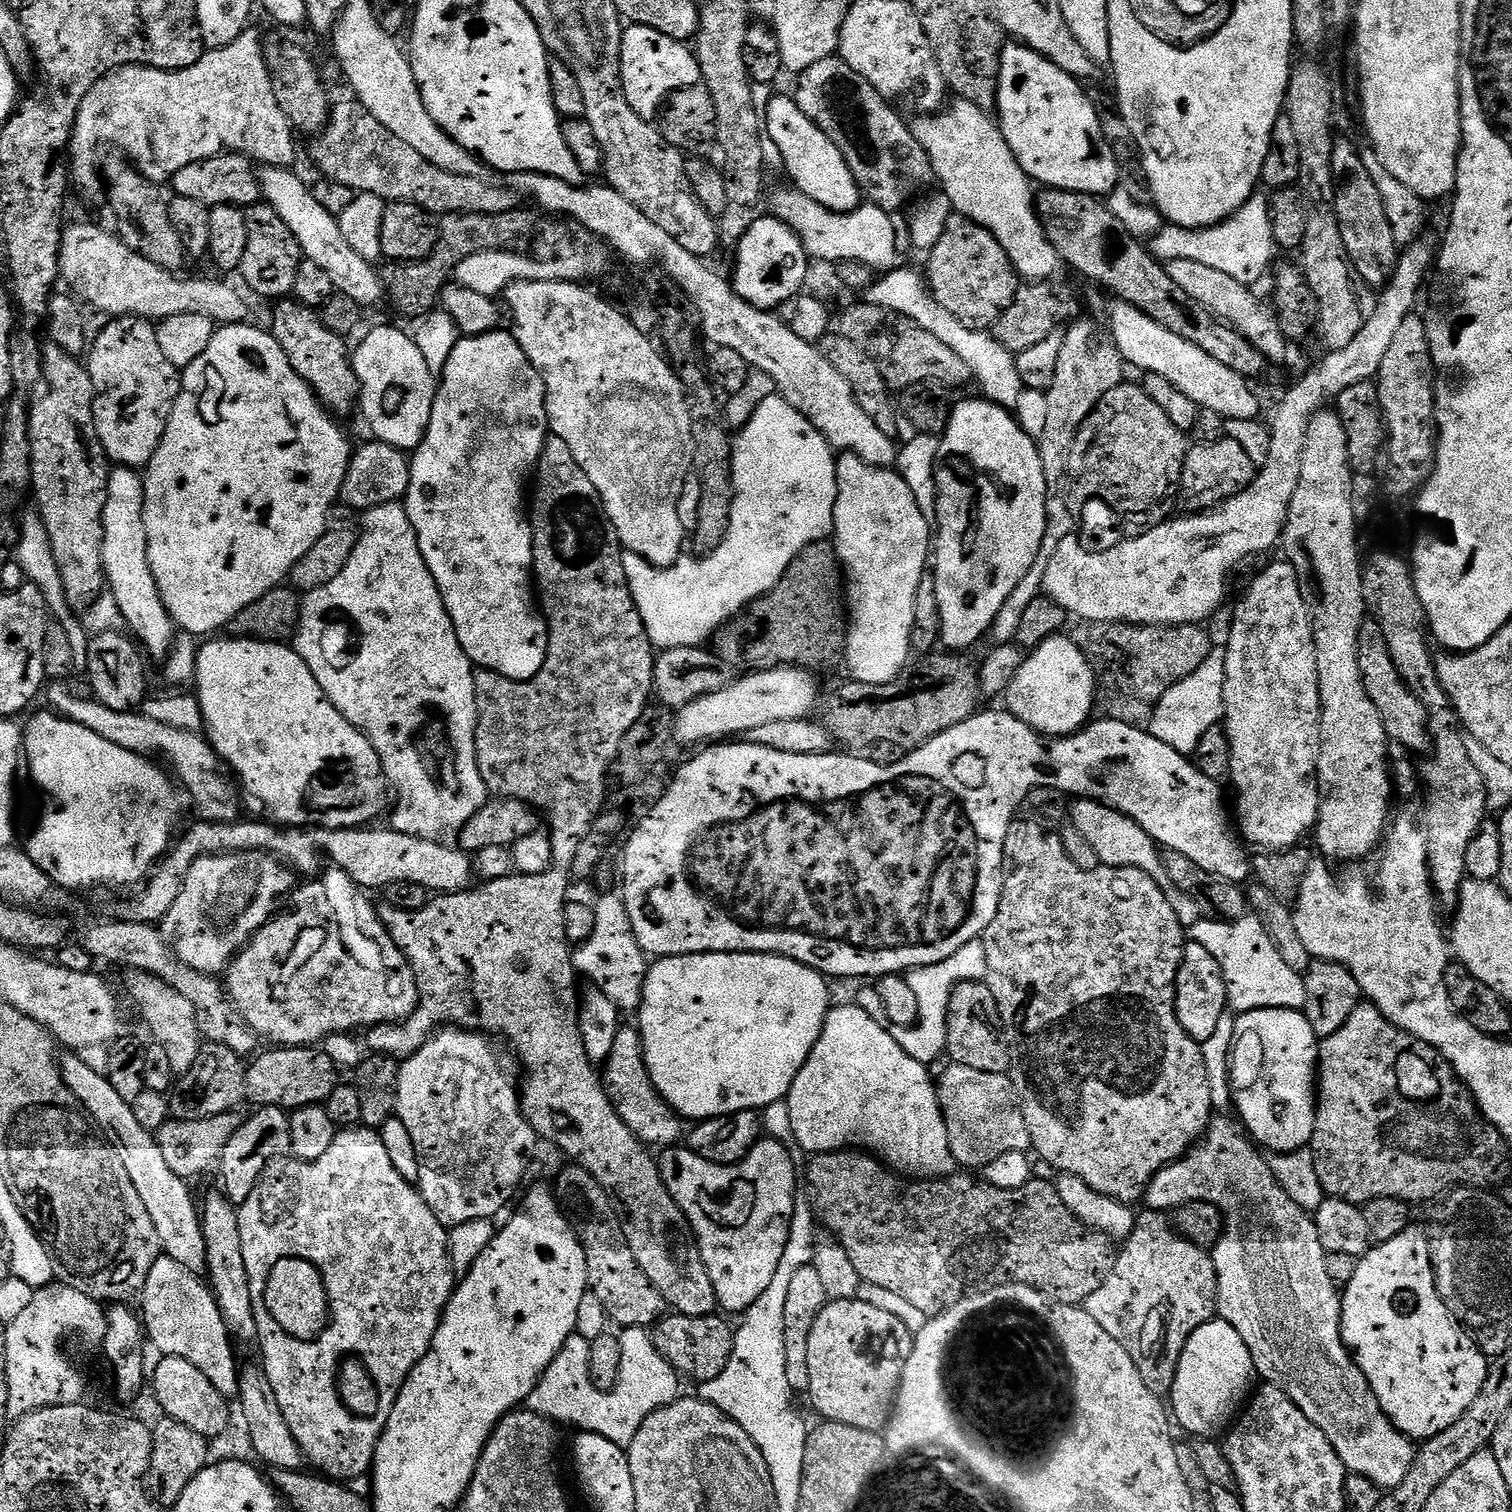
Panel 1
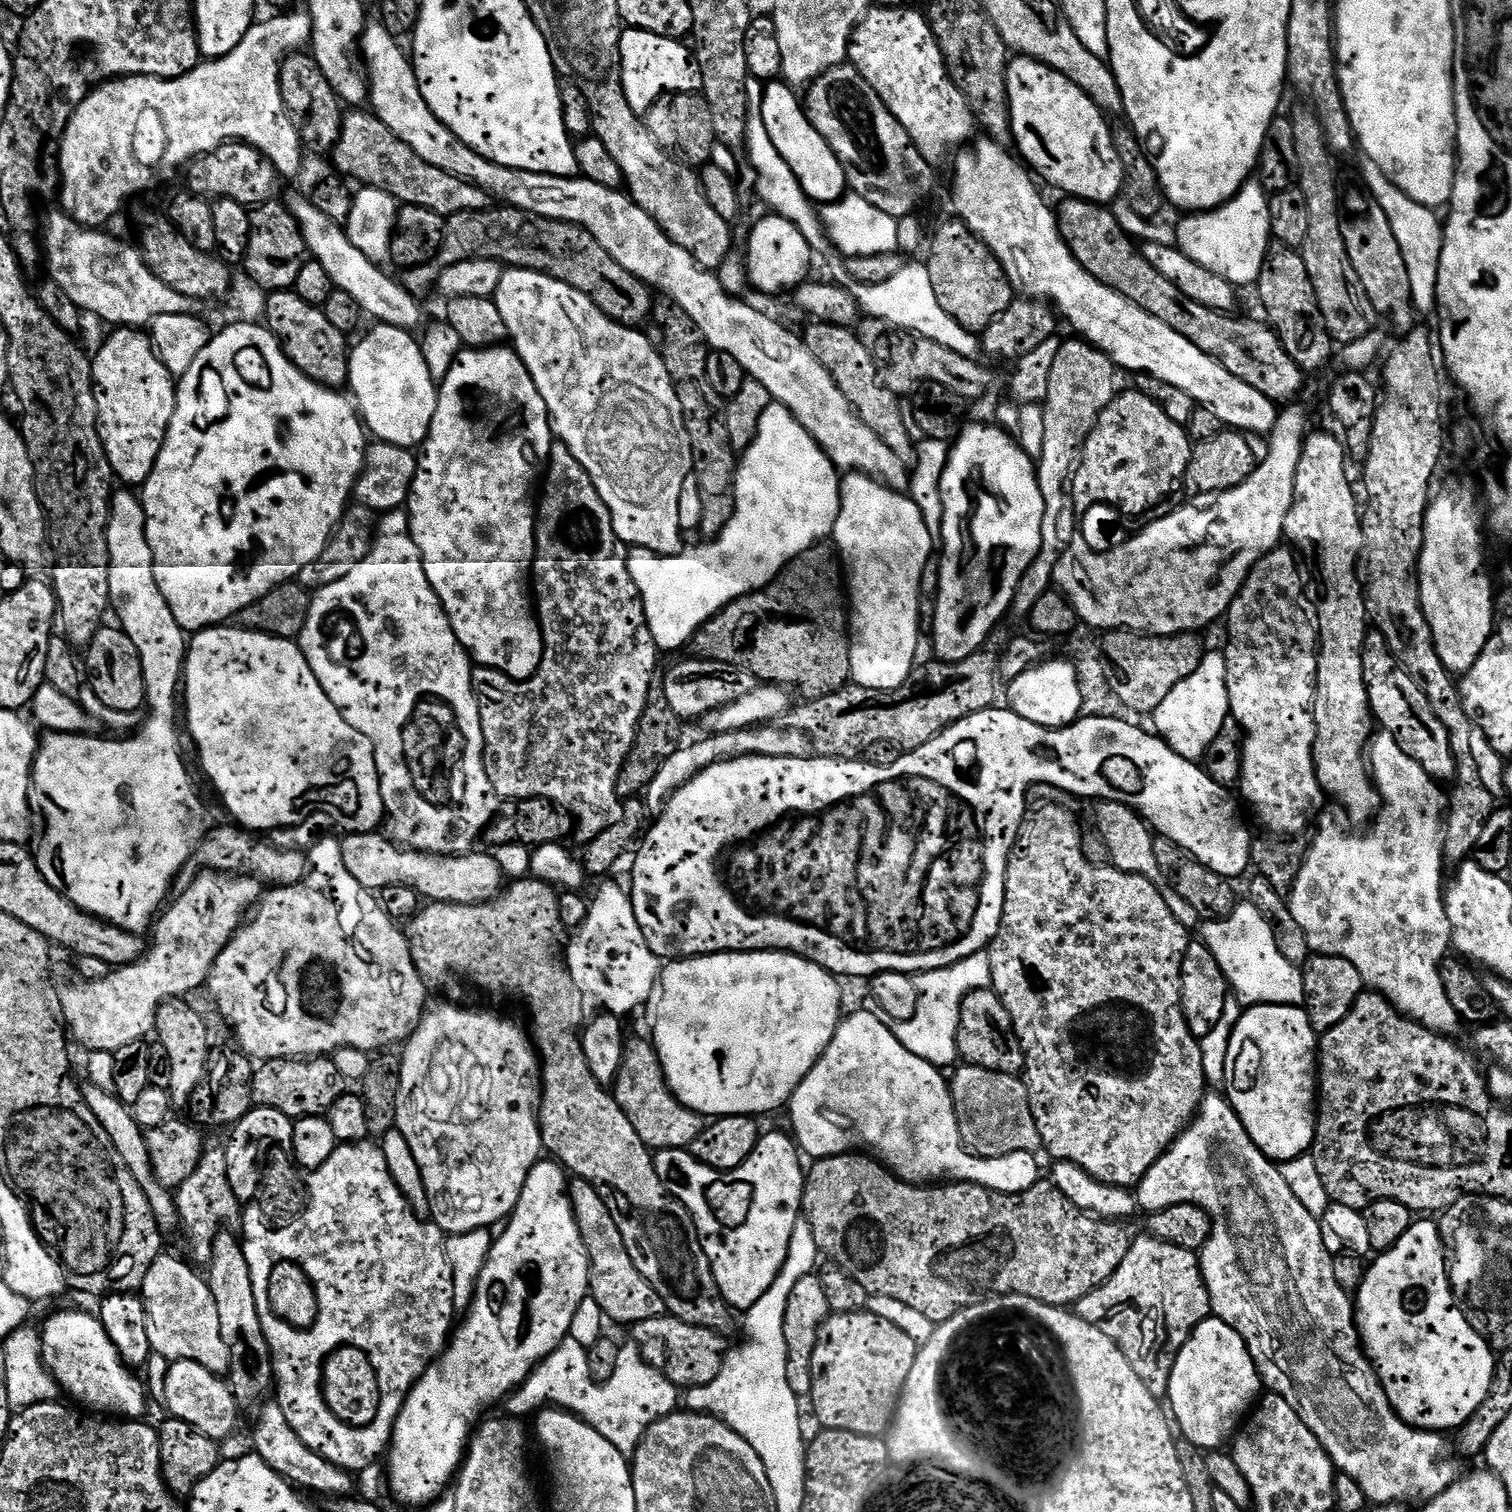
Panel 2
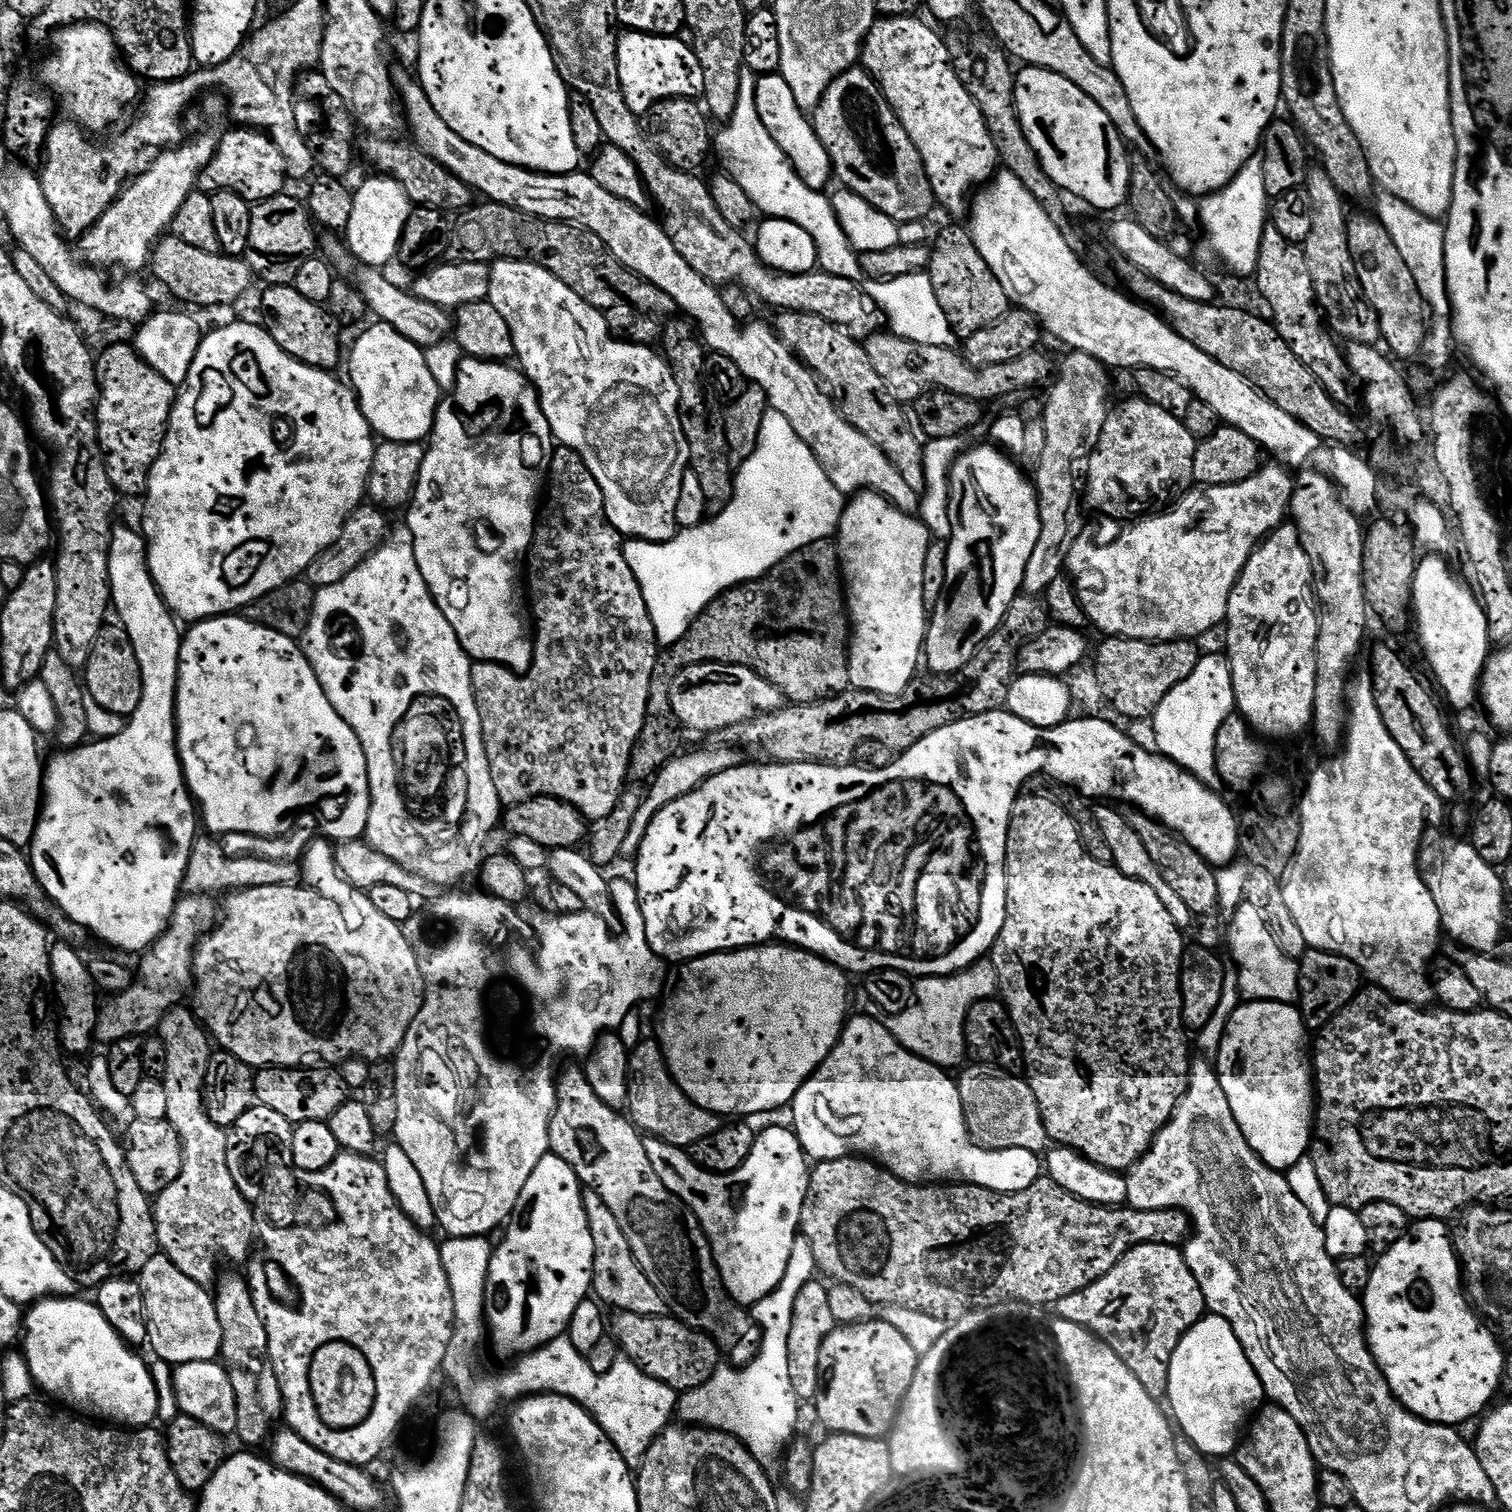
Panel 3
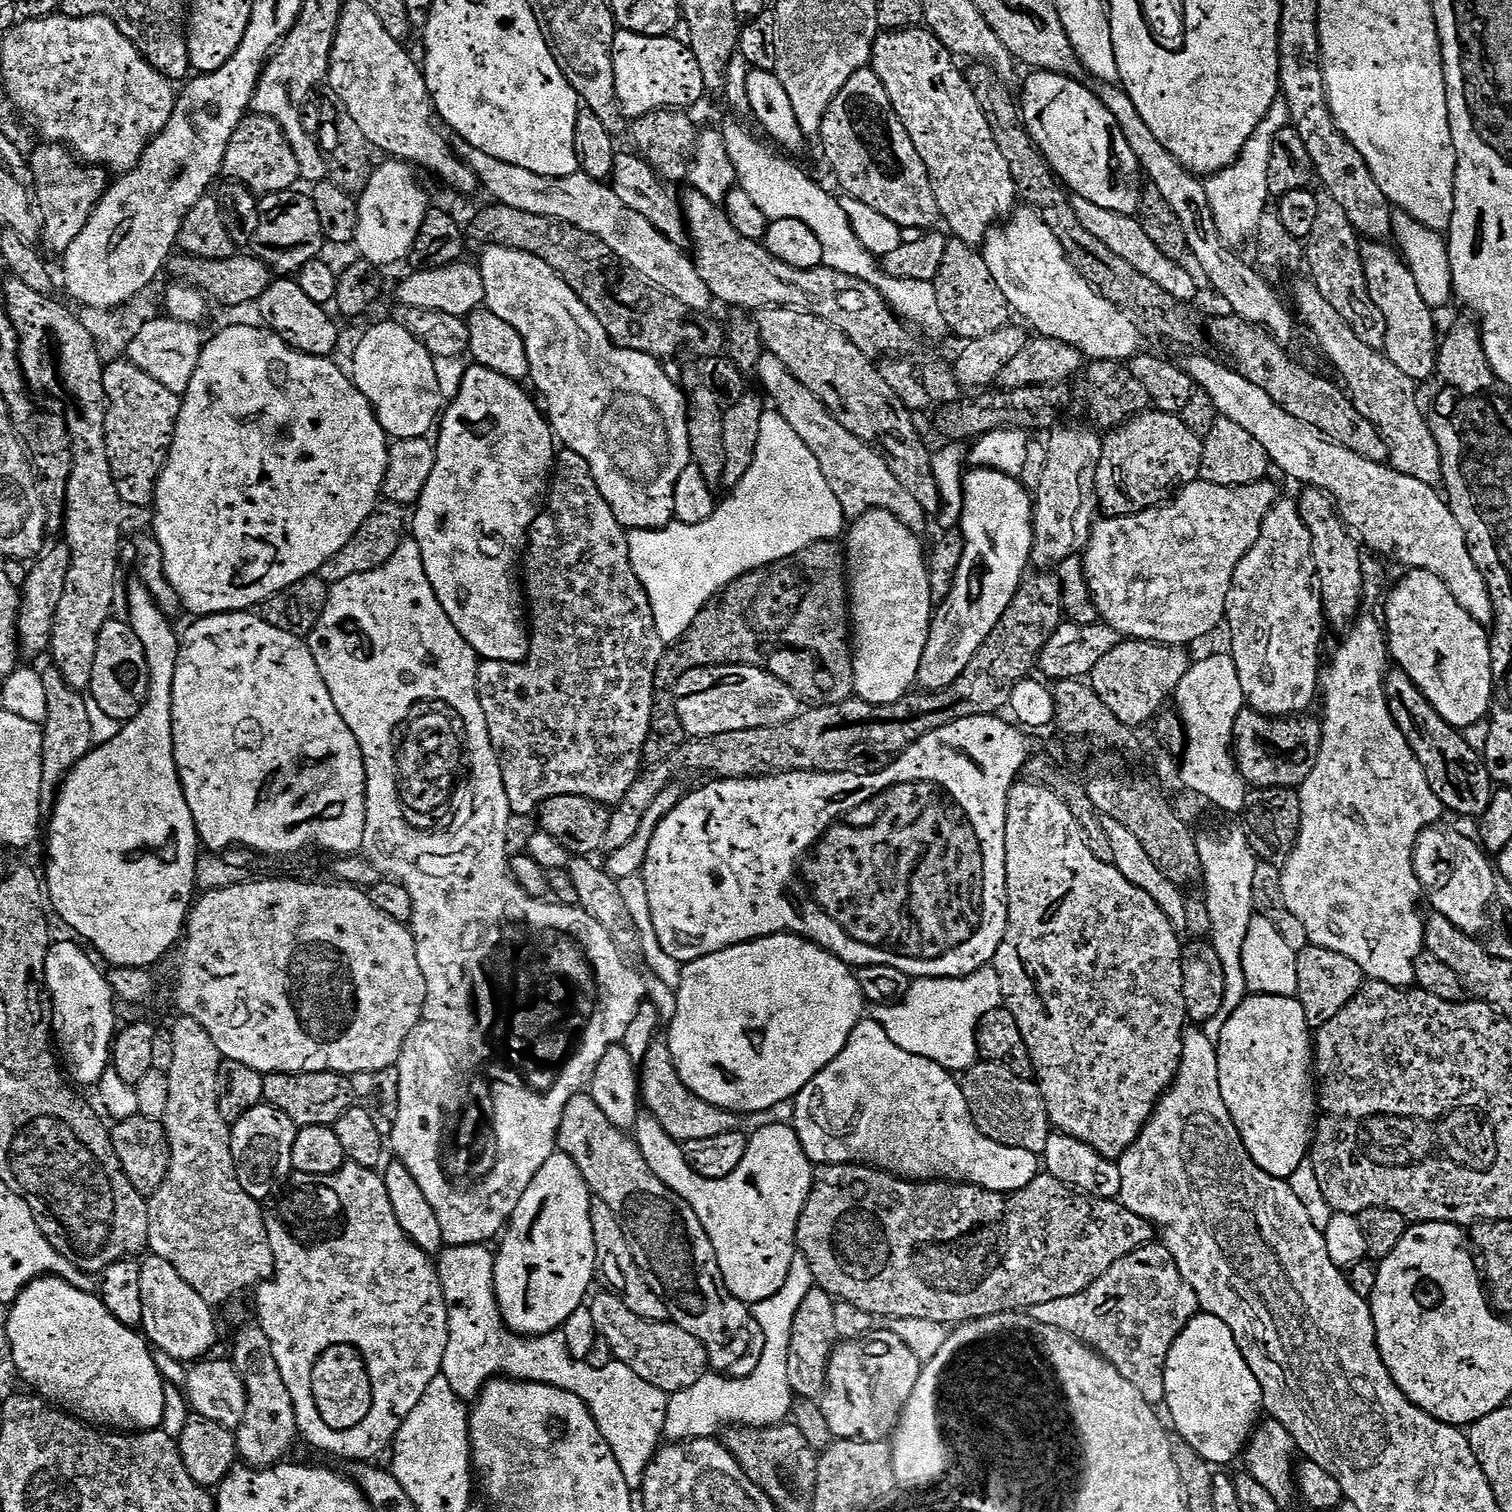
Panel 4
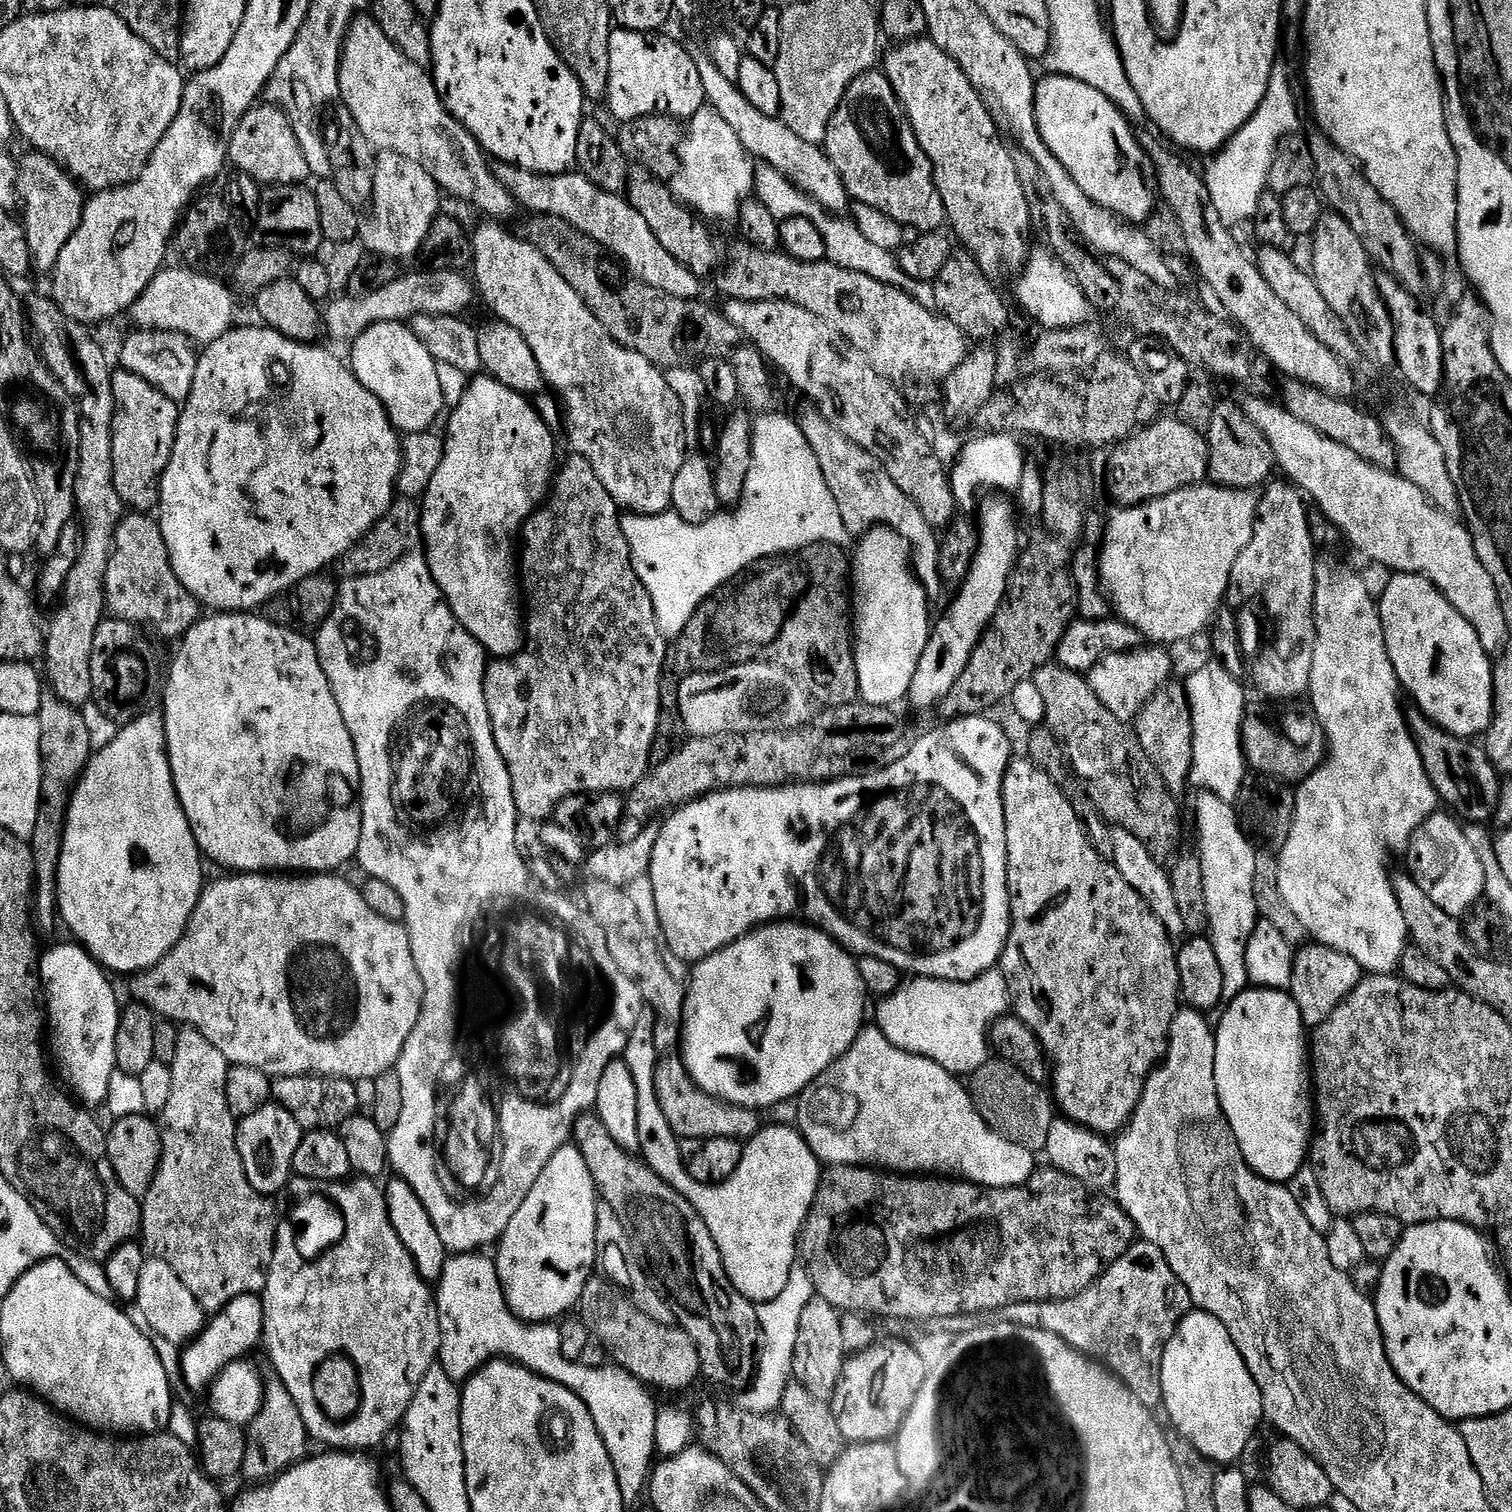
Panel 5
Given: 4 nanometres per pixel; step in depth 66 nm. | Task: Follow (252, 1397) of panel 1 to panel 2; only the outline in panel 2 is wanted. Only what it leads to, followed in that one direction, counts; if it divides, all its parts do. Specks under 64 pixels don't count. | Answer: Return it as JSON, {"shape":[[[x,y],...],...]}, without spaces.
{"shape":[[[279,1402],[265,1403],[259,1409],[258,1415],[260,1417],[256,1420],[256,1429],[252,1432],[252,1444],[256,1447],[253,1449],[255,1455],[260,1456],[266,1466],[270,1466],[270,1470],[274,1470],[282,1479],[305,1493],[321,1492],[327,1498],[348,1498],[353,1495],[353,1473],[334,1466],[334,1462],[310,1450],[310,1446],[306,1446],[306,1442],[302,1442],[302,1438],[294,1434],[290,1422],[286,1422],[286,1414],[282,1414]]]}

